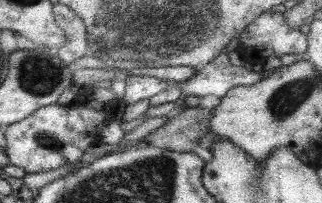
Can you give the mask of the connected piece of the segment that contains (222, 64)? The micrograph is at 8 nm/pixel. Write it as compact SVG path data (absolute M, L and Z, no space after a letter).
M223 51L213 61L206 63L201 69L181 82L181 94L205 97L215 95L222 98L235 85L249 85L262 77L265 72L257 73L243 66L233 66L227 52Z

